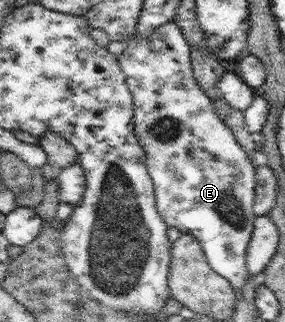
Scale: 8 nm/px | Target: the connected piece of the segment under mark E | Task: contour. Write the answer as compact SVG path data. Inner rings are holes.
M174 21L156 29L146 40L132 37L117 58L133 96L136 137L146 153L146 167L154 183L159 214L167 227L176 227L181 235L192 235L200 243L210 267L218 275L226 277L238 293L249 278L246 251L256 219L253 212L256 168L252 158L237 143L228 125L220 119L215 111L215 103L196 83L191 65L191 45L186 42Z

